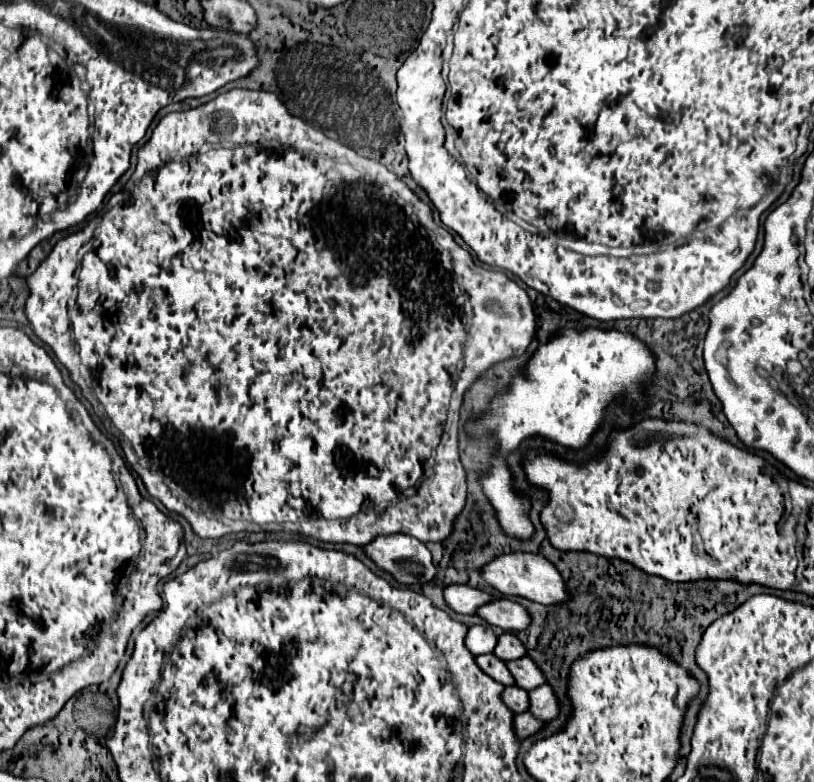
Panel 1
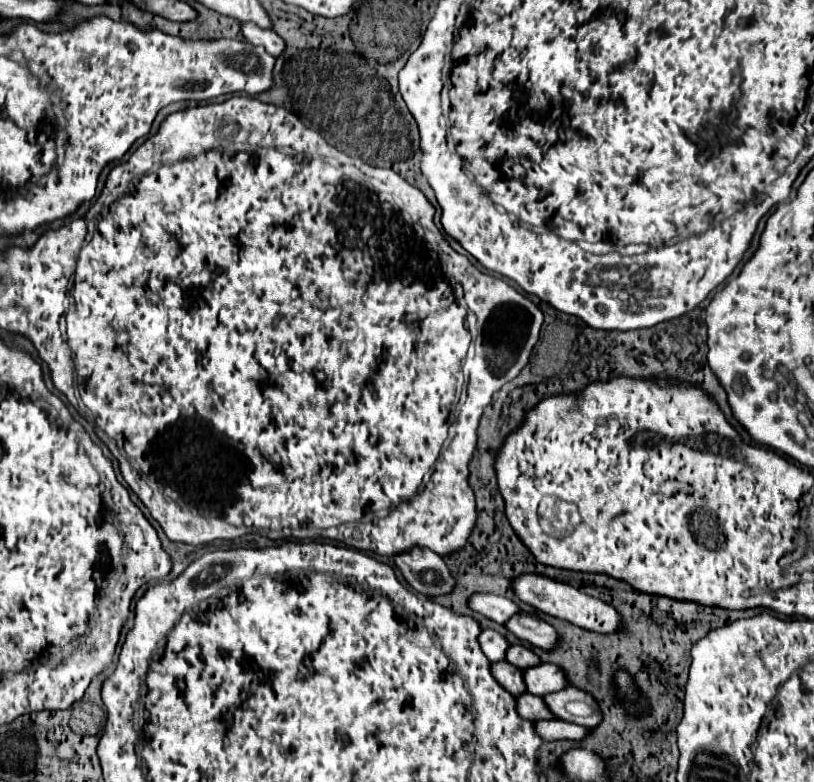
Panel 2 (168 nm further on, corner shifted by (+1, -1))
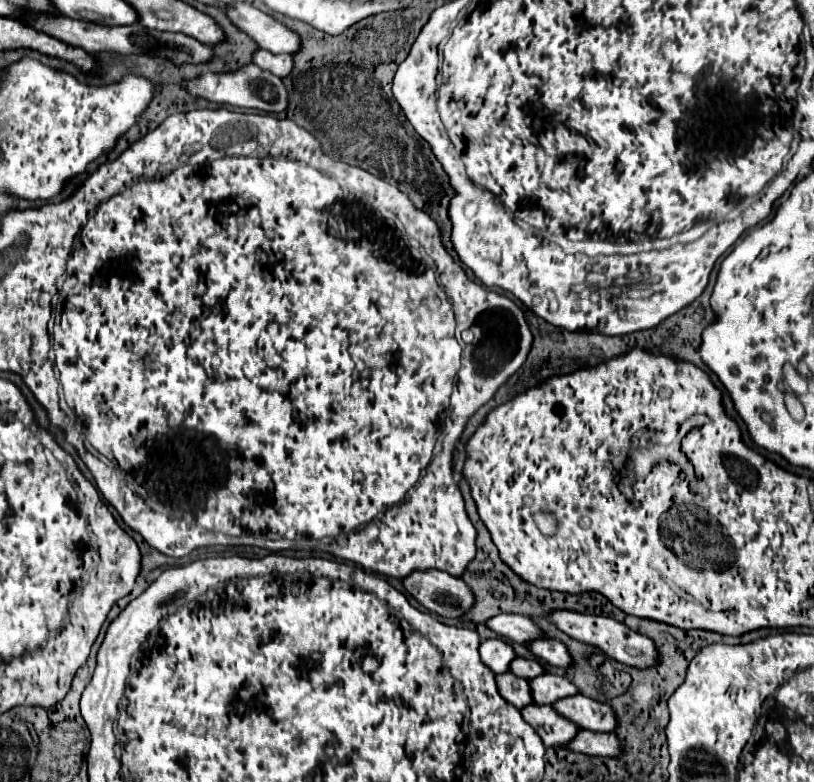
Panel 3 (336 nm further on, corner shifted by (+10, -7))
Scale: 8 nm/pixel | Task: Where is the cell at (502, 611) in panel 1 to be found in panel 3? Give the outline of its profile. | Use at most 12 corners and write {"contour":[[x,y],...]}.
{"contour":[[552,638],[528,646],[552,666],[570,668],[568,648]]}

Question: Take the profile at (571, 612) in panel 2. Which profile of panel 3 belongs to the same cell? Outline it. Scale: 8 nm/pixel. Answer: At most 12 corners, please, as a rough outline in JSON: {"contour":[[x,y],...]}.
{"contour":[[556,610],[550,620],[584,644],[634,666],[658,664],[656,644],[628,626]]}

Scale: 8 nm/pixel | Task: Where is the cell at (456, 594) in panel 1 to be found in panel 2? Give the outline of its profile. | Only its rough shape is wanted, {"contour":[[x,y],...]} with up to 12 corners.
{"contour":[[497,594],[471,596],[469,608],[497,624],[519,612]]}

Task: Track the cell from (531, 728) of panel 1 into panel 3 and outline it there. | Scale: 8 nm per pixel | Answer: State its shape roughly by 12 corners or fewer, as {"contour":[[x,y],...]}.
{"contour":[[582,730],[568,750],[590,756],[620,756],[614,732]]}

